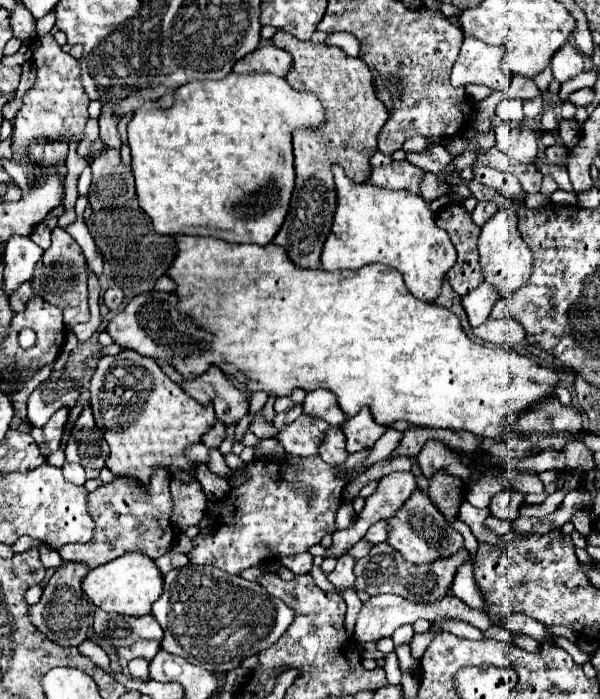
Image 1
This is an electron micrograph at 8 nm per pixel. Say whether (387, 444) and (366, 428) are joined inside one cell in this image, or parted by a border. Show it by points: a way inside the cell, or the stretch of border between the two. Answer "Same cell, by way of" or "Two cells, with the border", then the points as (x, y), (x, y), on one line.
Two cells, with the border (371, 449), (375, 446), (375, 443), (387, 432), (388, 428)

